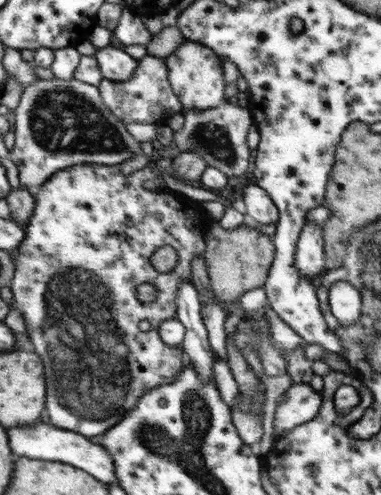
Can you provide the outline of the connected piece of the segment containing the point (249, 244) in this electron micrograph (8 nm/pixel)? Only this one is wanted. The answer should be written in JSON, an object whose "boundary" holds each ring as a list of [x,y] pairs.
{"boundary":[[[207,220],[208,223],[208,252],[204,252],[203,260],[209,262],[206,265],[209,288],[215,298],[215,302],[234,302],[244,292],[263,286],[269,268],[275,259],[274,243],[270,242],[268,235],[260,233],[255,228],[238,222],[232,228],[223,228],[217,221]]]}

